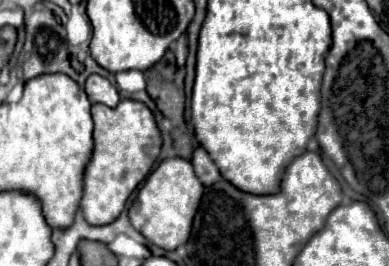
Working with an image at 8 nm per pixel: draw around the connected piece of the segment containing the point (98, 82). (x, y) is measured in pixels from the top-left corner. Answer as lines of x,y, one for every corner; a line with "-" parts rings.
100,74
88,76
88,80
86,80
86,94
88,94
92,104
100,102
100,104
106,104
106,106
114,108
120,102
118,90

